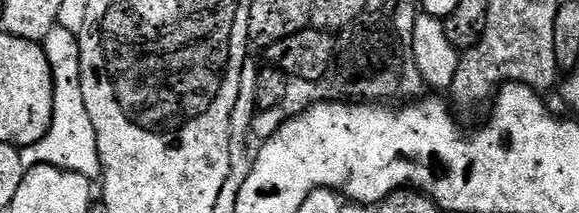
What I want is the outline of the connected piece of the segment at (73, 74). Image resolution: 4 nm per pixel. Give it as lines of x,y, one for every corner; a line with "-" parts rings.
59,25
54,26
42,40
42,46
52,66
54,113
46,137
42,137
34,145
19,148
21,168
57,167
63,171
72,171
76,175
86,177
89,181
99,180
102,175
100,154
98,153
96,130
90,121
90,113
86,113
86,101
82,97
80,40
77,32

